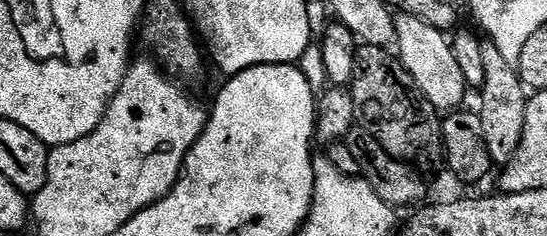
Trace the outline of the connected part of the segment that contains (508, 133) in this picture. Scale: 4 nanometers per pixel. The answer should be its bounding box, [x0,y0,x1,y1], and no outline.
[480,39,528,163]

